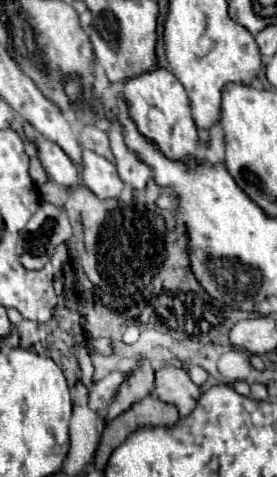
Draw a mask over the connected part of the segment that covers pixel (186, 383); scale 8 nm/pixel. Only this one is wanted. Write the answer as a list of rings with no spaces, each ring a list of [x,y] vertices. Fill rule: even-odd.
[[[164,363],[156,369],[154,393],[166,401],[174,403],[182,417],[190,415],[200,397],[200,387],[196,387],[186,369],[176,367],[172,363]]]

